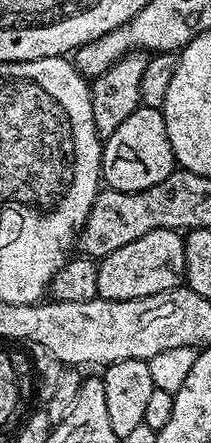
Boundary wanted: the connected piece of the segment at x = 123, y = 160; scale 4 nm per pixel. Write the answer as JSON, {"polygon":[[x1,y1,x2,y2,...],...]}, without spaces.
{"polygon":[[138,108,102,142,103,167,102,180,106,188,136,193,145,191,161,179,165,179,177,168,177,162,173,155,173,147,169,143,169,135,165,127,165,119,162,112,157,109]]}

